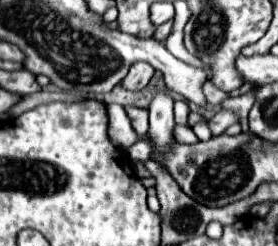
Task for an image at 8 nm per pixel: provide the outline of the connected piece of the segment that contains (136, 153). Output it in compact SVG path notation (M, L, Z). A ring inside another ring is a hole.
M139 140L139 142L135 142L135 144L127 150L127 154L129 154L131 160L149 160L149 158L151 158L149 140Z

